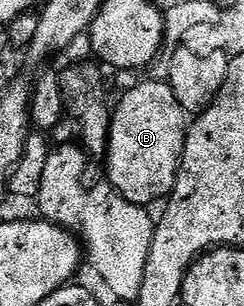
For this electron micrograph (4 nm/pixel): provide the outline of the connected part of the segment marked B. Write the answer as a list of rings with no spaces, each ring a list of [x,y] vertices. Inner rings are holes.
[[[164,80],[139,81],[121,96],[111,113],[108,149],[104,158],[108,162],[106,178],[124,199],[146,208],[172,193],[185,148],[188,116]]]

